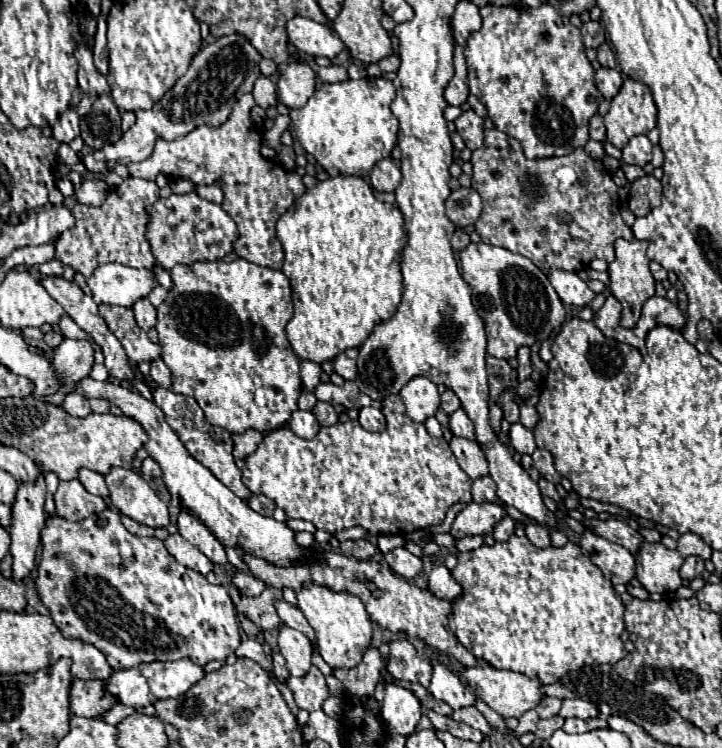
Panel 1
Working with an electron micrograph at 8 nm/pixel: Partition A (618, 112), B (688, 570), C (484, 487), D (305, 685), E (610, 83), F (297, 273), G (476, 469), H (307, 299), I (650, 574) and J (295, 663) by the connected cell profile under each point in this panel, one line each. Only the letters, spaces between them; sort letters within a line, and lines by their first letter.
A
B
C
D
E
F H
G
I
J

